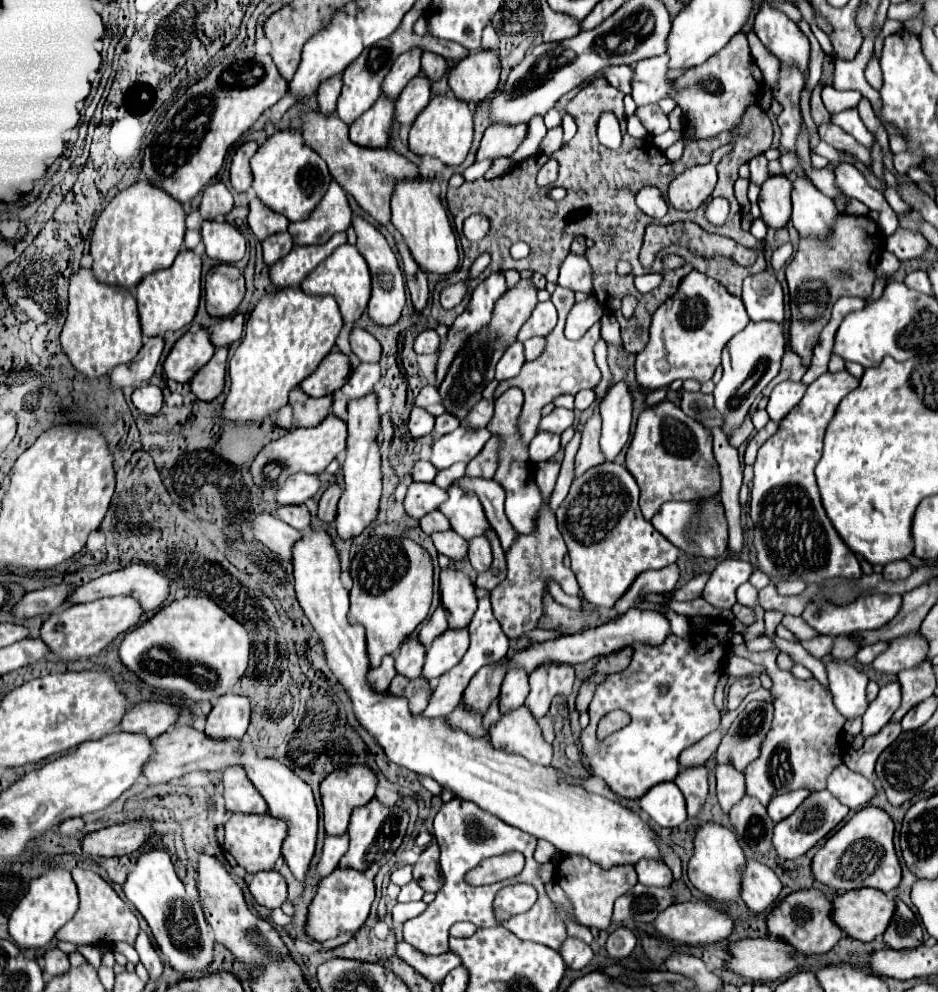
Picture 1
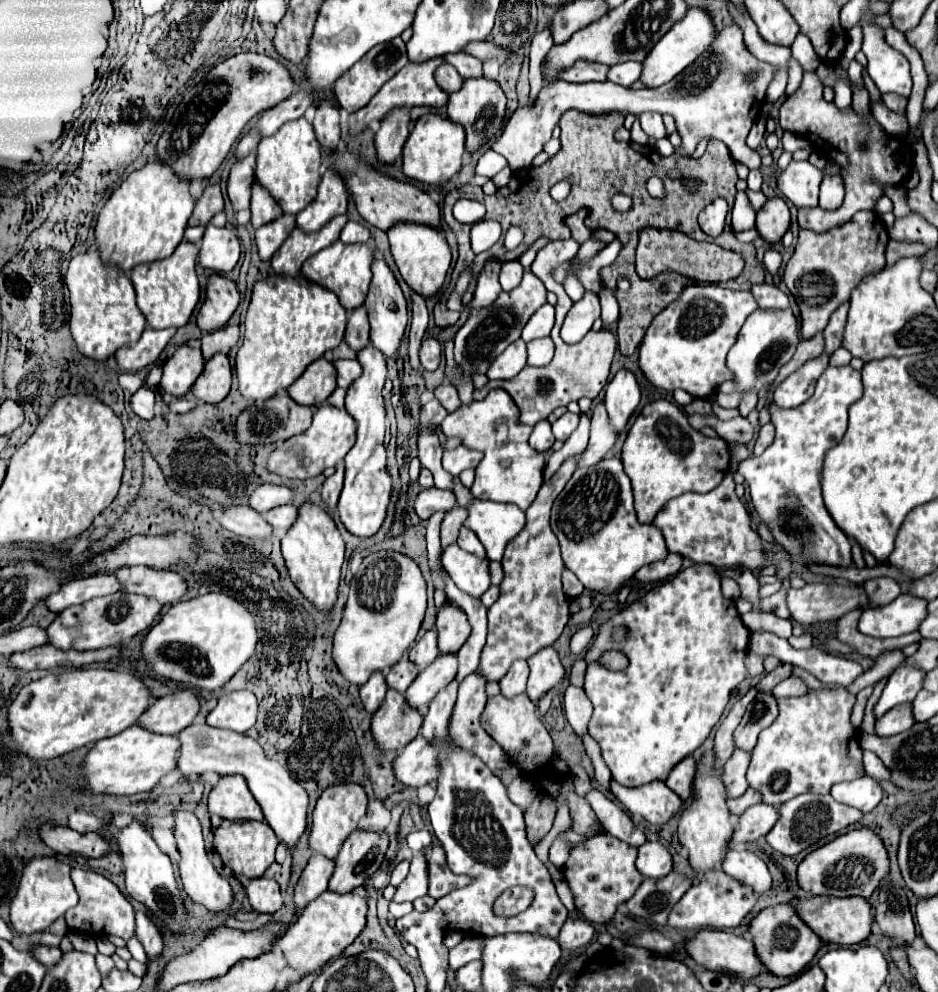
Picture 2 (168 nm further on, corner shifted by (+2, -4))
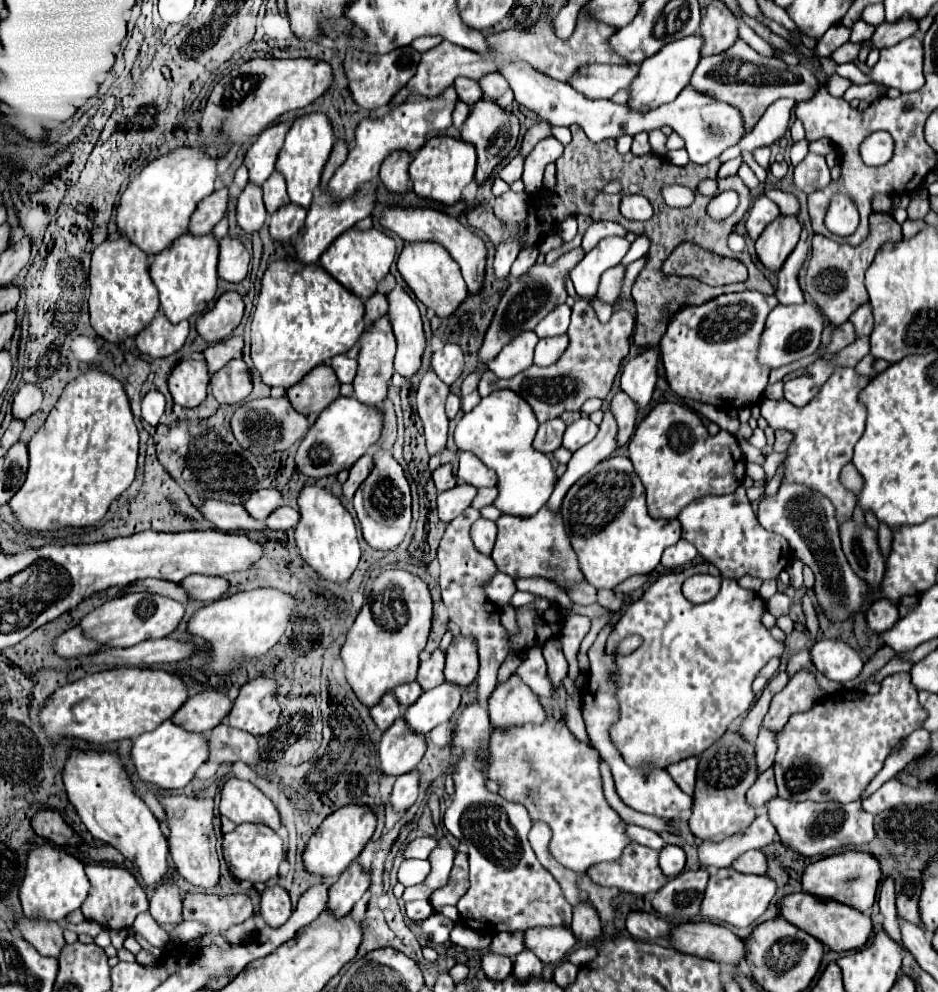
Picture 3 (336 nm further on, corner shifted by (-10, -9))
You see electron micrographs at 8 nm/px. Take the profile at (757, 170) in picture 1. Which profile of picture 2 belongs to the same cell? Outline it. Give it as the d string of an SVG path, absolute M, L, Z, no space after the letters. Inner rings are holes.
M729 26L721 30L711 44L711 48L699 56L691 66L677 74L671 82L659 88L631 90L611 82L587 82L587 84L569 84L553 82L545 84L539 92L539 98L529 108L517 108L507 120L503 134L491 144L491 150L505 156L511 170L531 166L531 160L543 152L543 146L549 142L553 128L557 126L563 112L573 106L581 106L581 112L603 114L603 112L621 112L621 114L643 114L645 110L655 110L659 114L671 114L677 122L677 132L681 136L681 146L675 150L675 156L693 156L697 144L703 138L715 138L727 144L729 152L737 162L745 164L749 170L761 168L761 156L747 148L747 134L757 118L753 108L759 108L765 96L769 82L775 76L775 66L757 60L743 42L743 30L739 26Z

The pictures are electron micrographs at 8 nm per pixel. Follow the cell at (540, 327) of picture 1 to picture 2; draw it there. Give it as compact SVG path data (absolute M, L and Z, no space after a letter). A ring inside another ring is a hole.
M545 304L545 306L541 306L541 308L529 318L529 322L527 322L525 328L523 328L521 338L523 338L525 342L531 342L531 340L535 340L535 338L545 338L545 336L549 336L549 332L551 332L554 323L555 308L551 306L551 304Z

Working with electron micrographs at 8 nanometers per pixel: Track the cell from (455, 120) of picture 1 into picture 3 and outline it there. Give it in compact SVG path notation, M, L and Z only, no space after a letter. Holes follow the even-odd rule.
M433 137L423 145L423 149L413 155L413 161L409 165L413 191L423 199L433 199L443 205L455 205L461 199L461 191L475 177L475 163L477 155L471 143L457 141L451 137Z

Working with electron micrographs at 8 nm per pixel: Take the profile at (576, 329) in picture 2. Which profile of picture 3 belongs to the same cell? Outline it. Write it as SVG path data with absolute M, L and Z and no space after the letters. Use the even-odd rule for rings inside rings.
M617 265L613 269L607 269L601 275L601 285L599 285L597 297L605 303L615 303L619 299L619 293L621 293L623 277L625 277L625 265Z

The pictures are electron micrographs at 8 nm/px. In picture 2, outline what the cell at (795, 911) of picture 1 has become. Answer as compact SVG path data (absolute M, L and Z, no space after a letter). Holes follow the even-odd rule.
M777 904L761 910L749 924L749 934L753 936L753 944L757 950L757 956L761 958L763 966L767 966L769 972L777 976L793 976L807 966L817 950L821 948L819 936L801 920L797 910L791 904Z

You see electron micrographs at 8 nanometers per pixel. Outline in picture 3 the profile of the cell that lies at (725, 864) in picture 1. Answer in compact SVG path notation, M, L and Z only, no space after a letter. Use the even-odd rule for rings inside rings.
M729 729L715 745L705 749L699 757L697 765L697 781L695 781L695 793L693 793L693 813L689 819L689 827L693 835L701 839L721 841L737 831L743 831L755 821L757 813L751 809L745 801L747 789L757 779L757 767L755 767L755 745L745 741L737 729Z

